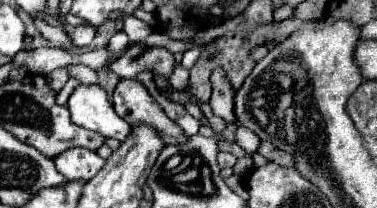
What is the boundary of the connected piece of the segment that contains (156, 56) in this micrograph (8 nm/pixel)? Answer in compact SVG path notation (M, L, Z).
M142 43L130 45L126 53L110 67L118 77L136 77L138 73L150 71L152 75L170 77L174 71L176 59L174 53L170 53L164 47L148 47Z

